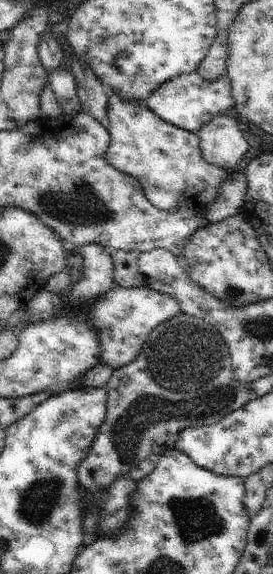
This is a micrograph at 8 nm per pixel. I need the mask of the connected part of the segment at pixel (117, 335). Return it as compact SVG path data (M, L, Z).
M112 287L104 293L104 296L100 297L100 300L95 300L92 303L92 308L88 309L88 321L92 322L92 327L96 330L96 335L100 341L99 357L101 363L99 364L109 366L114 370L129 365L132 361L135 361L149 333L161 322L167 321L179 313L181 313L180 305L173 296L149 288Z

